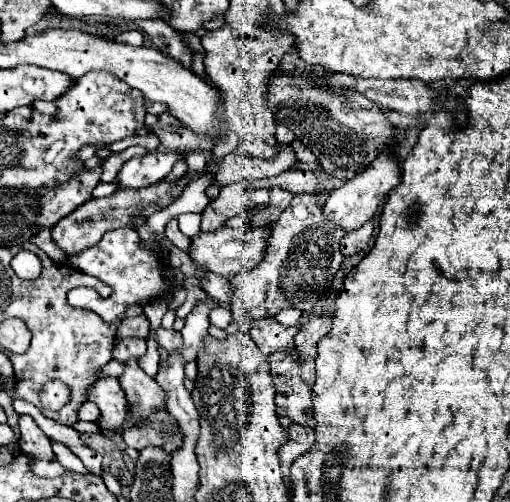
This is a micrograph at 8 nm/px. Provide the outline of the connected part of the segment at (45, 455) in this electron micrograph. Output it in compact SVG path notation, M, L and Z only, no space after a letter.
M20 415L20 449L32 461L32 471L39 477L55 478L70 473L64 465L58 463L50 439L38 429L30 415Z

